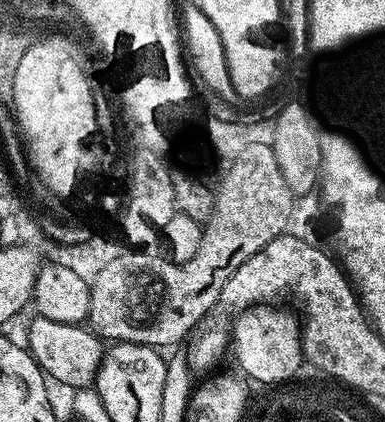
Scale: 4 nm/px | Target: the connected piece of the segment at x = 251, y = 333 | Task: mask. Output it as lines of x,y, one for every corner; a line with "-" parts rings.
280,305
247,307
235,316
232,331
236,334
236,359
256,385
275,385
297,378
300,366
305,366
301,347
301,320

